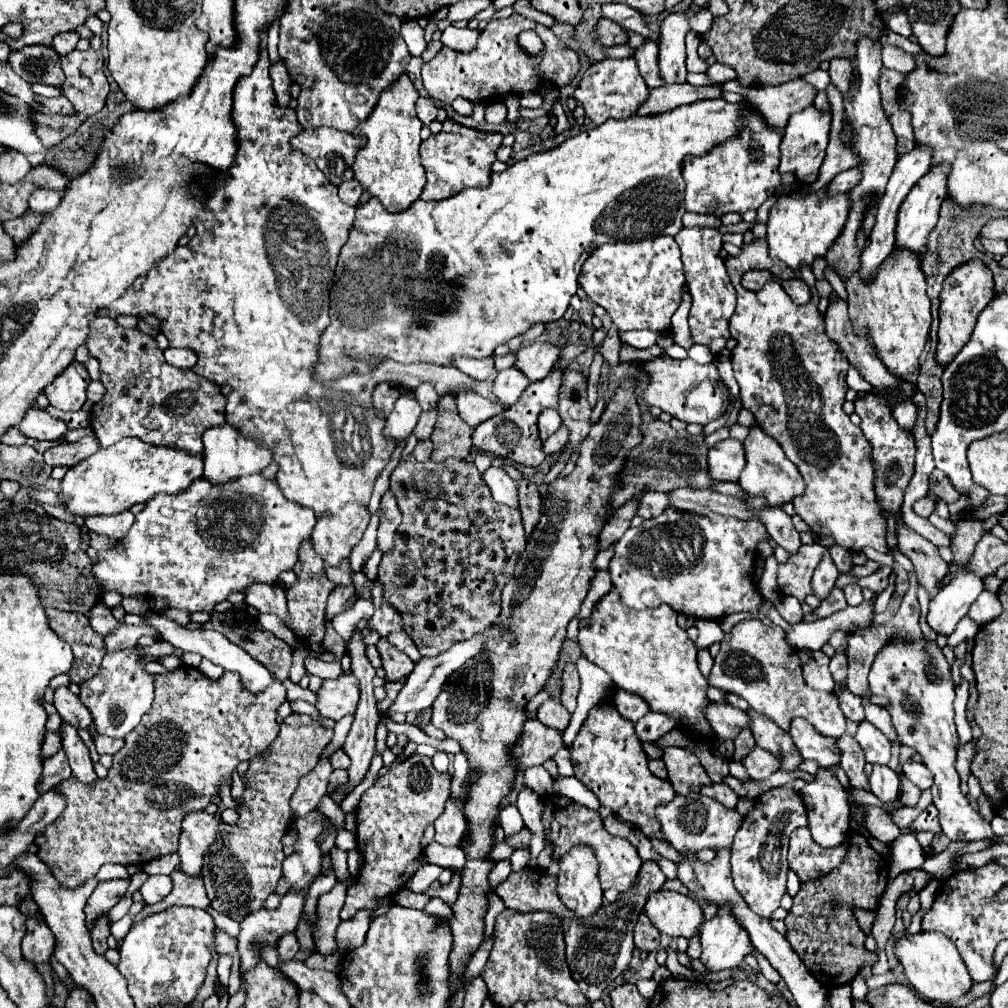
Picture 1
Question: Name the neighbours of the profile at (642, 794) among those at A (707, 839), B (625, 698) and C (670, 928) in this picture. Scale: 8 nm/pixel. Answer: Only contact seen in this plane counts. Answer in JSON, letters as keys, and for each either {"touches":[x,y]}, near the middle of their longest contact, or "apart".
{"A":{"touches":[657,817]},"B":{"touches":[622,715]},"C":"apart"}

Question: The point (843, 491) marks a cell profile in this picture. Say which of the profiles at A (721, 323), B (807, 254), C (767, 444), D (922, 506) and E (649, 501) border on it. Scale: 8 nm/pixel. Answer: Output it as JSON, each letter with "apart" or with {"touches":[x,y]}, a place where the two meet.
{"A":{"touches":[736,296]},"B":{"touches":[781,259]},"C":{"touches":[786,457]},"D":"apart","E":"apart"}

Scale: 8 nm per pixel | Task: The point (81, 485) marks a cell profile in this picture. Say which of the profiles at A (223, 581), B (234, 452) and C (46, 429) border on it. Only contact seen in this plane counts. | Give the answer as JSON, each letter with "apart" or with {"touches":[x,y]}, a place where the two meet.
{"A":{"touches":[175,493]},"B":{"touches":[203,465]},"C":"apart"}

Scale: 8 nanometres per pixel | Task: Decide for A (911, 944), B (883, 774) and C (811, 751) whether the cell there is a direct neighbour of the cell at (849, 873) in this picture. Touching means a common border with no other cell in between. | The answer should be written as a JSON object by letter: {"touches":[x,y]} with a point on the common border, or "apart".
{"A":"apart","B":"apart","C":"apart"}

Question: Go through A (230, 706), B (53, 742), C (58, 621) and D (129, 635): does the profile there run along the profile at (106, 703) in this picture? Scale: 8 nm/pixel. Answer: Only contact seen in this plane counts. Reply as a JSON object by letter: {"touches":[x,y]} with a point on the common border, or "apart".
{"A":{"touches":[147,711]},"B":"apart","C":{"touches":[98,671]},"D":{"touches":[120,649]}}

